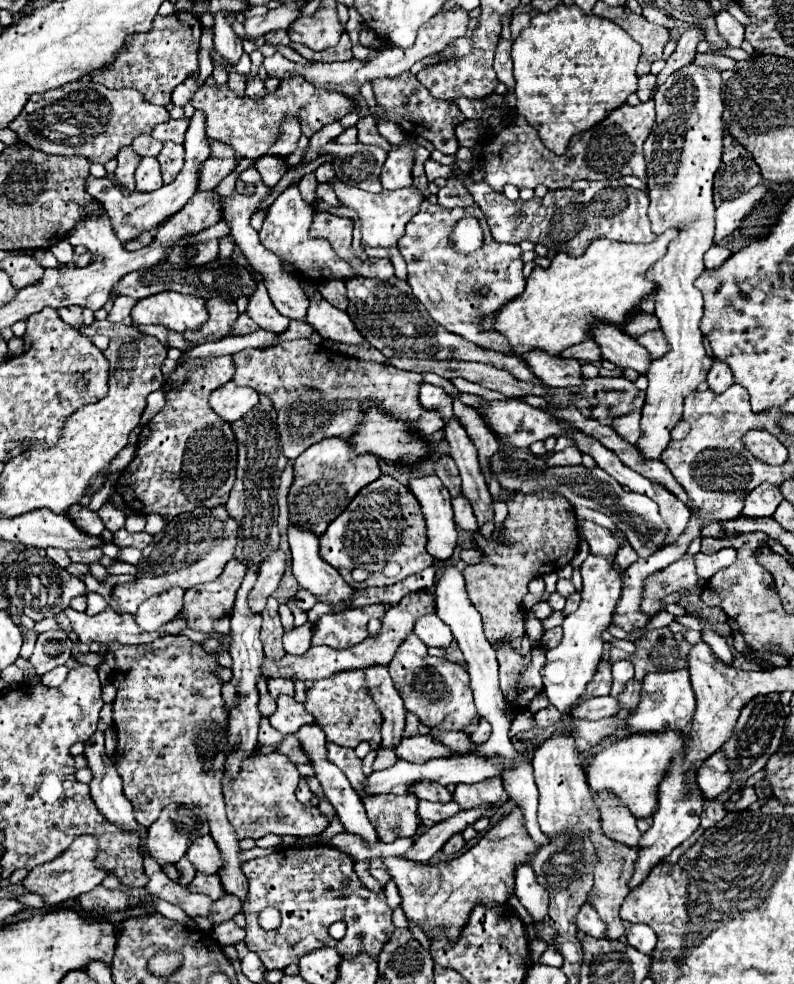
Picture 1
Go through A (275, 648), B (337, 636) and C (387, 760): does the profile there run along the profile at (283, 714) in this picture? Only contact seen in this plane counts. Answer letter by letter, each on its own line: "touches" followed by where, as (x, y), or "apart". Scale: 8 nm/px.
A: apart
B: apart
C: apart

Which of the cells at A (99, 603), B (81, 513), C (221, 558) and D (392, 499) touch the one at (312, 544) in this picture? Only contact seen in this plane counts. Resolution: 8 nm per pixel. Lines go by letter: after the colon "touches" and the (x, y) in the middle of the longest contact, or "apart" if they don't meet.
A: apart
B: apart
C: apart
D: touches (333, 566)

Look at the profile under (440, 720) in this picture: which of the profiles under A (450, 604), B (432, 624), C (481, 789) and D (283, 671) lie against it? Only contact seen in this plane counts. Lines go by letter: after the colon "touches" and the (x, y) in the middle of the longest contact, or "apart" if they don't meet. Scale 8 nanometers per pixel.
A: touches (472, 691)
B: touches (420, 639)
C: apart
D: touches (398, 647)

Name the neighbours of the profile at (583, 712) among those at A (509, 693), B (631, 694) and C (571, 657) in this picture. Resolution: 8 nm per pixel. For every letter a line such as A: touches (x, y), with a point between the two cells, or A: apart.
A: apart
B: touches (618, 706)
C: touches (570, 709)

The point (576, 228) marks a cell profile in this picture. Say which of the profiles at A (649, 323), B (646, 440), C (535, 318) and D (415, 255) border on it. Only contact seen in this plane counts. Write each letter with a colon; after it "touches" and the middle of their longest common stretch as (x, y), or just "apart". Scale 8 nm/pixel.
A: apart
B: touches (648, 215)
C: touches (609, 239)
D: touches (489, 228)

